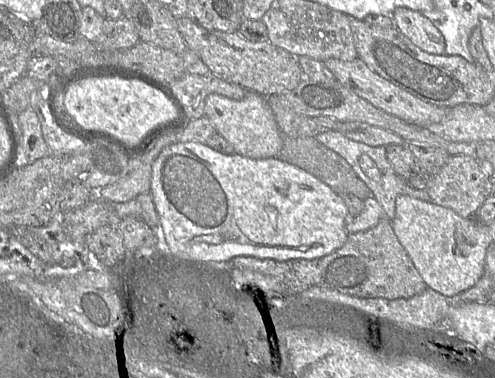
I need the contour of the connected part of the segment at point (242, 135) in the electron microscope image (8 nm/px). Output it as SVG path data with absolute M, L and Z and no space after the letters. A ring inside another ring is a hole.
M248 91L241 100L210 94L205 100L204 115L210 120L216 132L225 138L239 155L252 159L272 158L281 150L284 136L266 97L257 92Z

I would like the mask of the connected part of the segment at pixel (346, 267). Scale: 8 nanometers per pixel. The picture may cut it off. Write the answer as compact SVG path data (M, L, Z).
M385 216L374 227L349 234L341 248L318 260L317 286L361 298L386 299L411 298L428 288Z

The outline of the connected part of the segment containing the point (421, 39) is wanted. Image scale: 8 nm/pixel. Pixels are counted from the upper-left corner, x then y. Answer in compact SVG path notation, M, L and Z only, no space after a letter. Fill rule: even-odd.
M397 7L391 16L394 27L421 50L434 55L445 54L443 35L421 12Z

